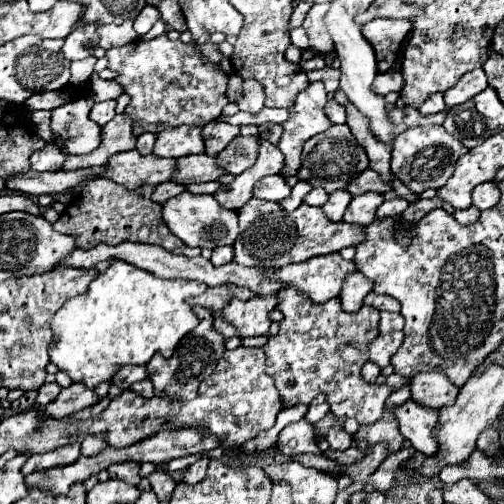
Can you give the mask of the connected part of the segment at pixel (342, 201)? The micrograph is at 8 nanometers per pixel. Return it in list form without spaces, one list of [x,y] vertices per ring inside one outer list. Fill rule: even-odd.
[[[338,189],[338,191],[330,193],[328,203],[322,207],[324,215],[330,221],[340,221],[342,215],[344,215],[344,211],[346,211],[346,207],[350,205],[350,201],[352,201],[352,195],[348,191],[344,191],[344,189]]]

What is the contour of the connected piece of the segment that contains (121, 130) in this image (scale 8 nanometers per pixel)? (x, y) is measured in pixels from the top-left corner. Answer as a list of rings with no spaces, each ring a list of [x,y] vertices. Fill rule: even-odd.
[[[126,113],[116,115],[110,123],[104,125],[104,135],[102,143],[98,149],[86,155],[70,155],[66,157],[64,169],[86,169],[86,167],[100,167],[106,165],[106,161],[120,151],[130,151],[136,147],[136,137],[134,137],[134,123]]]

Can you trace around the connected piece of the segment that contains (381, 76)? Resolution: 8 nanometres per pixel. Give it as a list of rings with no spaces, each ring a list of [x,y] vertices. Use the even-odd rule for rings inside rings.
[[[390,71],[390,73],[378,73],[378,77],[374,79],[374,93],[378,95],[388,95],[390,91],[400,91],[404,87],[404,79],[402,79],[402,73],[398,71]]]

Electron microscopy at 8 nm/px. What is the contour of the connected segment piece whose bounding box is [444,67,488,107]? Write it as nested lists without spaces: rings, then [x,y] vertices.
[[[482,67],[466,73],[466,77],[462,77],[452,89],[446,91],[444,95],[444,101],[448,107],[454,107],[454,105],[460,105],[468,99],[472,99],[474,95],[478,95],[480,91],[484,91],[488,87],[488,81],[486,81],[486,73]]]

